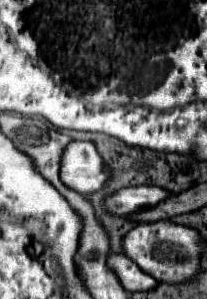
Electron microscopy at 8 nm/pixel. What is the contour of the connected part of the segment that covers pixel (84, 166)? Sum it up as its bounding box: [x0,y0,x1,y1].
[59,140,109,194]

